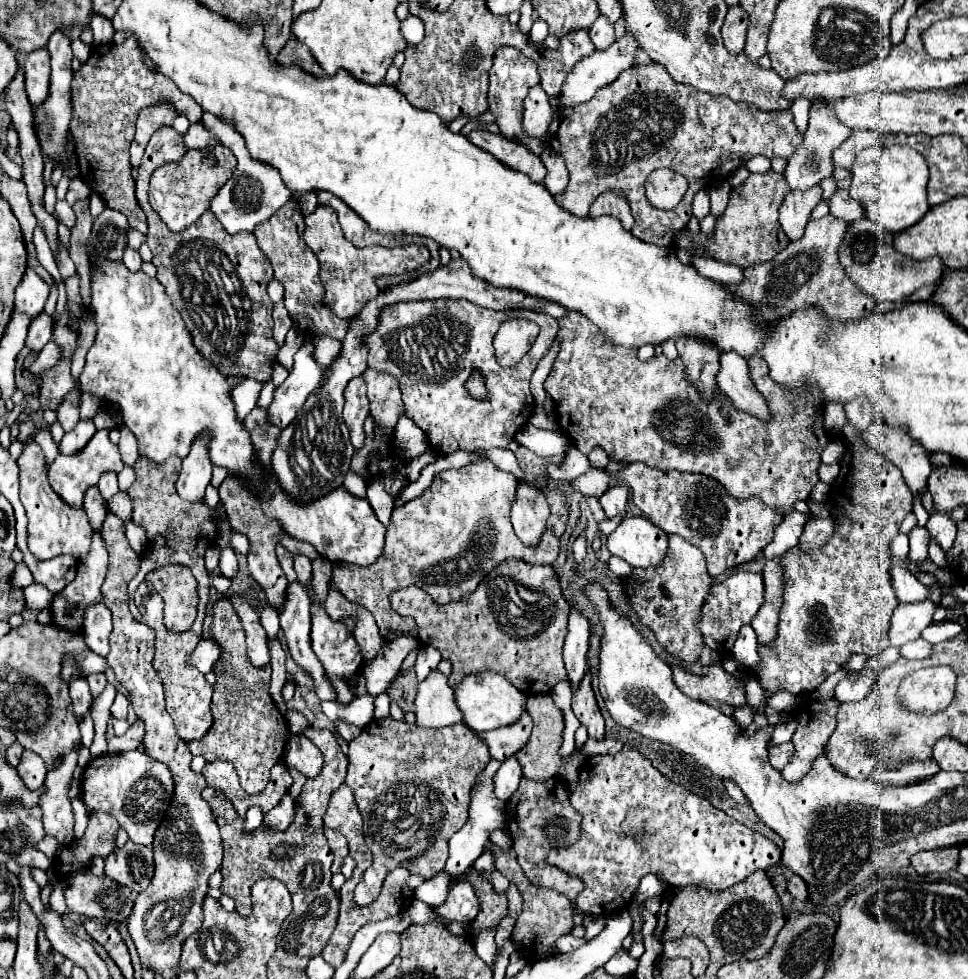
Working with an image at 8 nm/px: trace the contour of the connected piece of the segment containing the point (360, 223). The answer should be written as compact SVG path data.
M318 192L318 204L324 206L332 206L338 212L338 220L340 226L344 230L344 236L358 248L364 246L408 246L408 244L424 244L432 258L430 258L430 266L428 270L436 270L436 266L440 266L440 254L438 254L438 244L432 242L432 238L424 238L424 236L396 236L396 234L380 234L380 232L372 232L368 228L368 224L350 208L344 206L344 202L340 202L340 198L336 198L334 194L328 192Z

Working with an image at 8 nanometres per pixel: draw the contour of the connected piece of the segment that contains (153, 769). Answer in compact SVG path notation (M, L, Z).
M132 750L132 752L122 752L122 754L104 754L94 758L82 778L82 800L92 808L92 800L94 806L98 810L98 800L102 812L112 814L120 826L128 832L130 840L134 844L142 844L142 846L152 846L152 838L156 828L160 826L160 822L164 820L164 814L168 812L168 804L172 804L172 794L174 794L176 786L172 782L172 770L168 770L168 766L164 766L162 762L156 762L154 758L148 758L148 754L144 754L142 750Z

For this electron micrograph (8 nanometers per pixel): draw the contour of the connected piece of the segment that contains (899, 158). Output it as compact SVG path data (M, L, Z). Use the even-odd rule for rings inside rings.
M872 146L862 150L852 166L852 176L850 196L862 204L868 220L888 232L896 234L914 226L930 210L926 202L928 166L910 146Z

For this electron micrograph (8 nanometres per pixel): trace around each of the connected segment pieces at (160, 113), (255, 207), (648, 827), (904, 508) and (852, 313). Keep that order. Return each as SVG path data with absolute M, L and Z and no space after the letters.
M156 104L156 106L148 106L148 108L140 110L138 122L136 122L136 136L134 136L132 146L130 146L130 164L132 164L132 168L140 166L150 136L160 126L172 126L174 116L178 116L178 114L176 114L174 106L168 106L168 104Z
M204 112L202 124L206 130L210 130L224 146L230 146L230 150L234 152L234 156L238 158L238 166L234 176L224 184L224 188L220 188L220 192L216 194L216 198L212 198L210 202L210 212L220 220L220 224L224 226L224 230L228 234L236 234L236 232L252 232L254 226L258 226L260 222L268 220L280 206L286 204L286 200L293 196L292 192L284 186L280 174L276 172L276 168L262 164L258 160L252 160L246 146L244 146L244 138L226 122L222 122L220 118L216 118L214 114Z
M628 746L616 754L586 758L570 802L584 816L582 836L572 846L566 846L564 852L560 852L560 848L552 850L548 862L586 880L586 888L576 898L576 908L584 916L612 918L612 914L626 910L634 900L640 878L646 874L660 874L670 886L696 884L716 892L738 884L756 870L768 870L780 860L780 848L774 842L736 822L722 810L716 810L706 798L678 786L668 776L660 774L648 758Z
M846 442L846 454L840 458L840 474L832 484L830 500L844 508L848 520L838 524L828 546L816 550L812 556L802 554L798 548L792 548L784 554L786 588L778 636L772 646L758 646L760 662L750 668L750 674L758 678L760 686L770 694L782 690L794 694L814 692L830 674L840 670L852 654L876 656L890 646L888 626L892 612L898 606L890 576L890 542L898 534L898 526L904 516L912 512L912 492L908 486L904 486L900 470L894 464L888 464L884 456L866 448L866 444Z
M828 214L806 224L806 232L800 240L790 242L782 252L778 252L770 262L756 264L744 270L744 282L736 288L740 298L750 300L756 306L758 322L772 322L782 316L792 314L802 304L816 304L824 314L832 318L856 320L874 310L874 298L868 298L846 274L838 260L838 246L848 222L840 222L836 216Z

